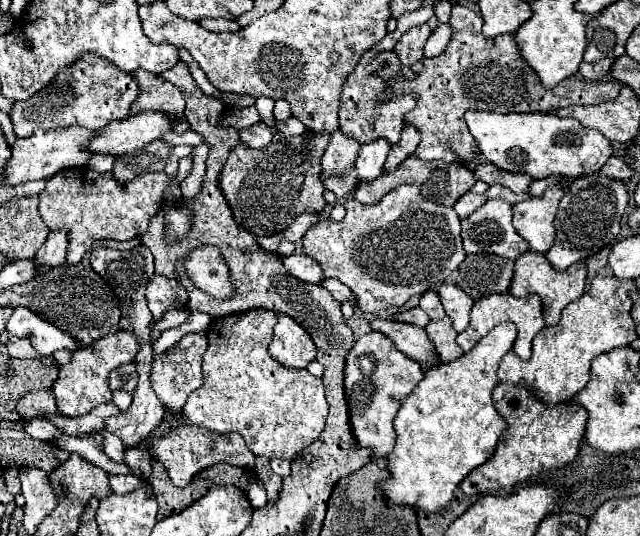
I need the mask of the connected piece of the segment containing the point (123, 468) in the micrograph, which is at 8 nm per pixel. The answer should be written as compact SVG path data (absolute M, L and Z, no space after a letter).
M94 433L94 435L84 435L84 437L68 437L68 435L60 435L52 441L54 445L60 445L60 449L64 449L66 453L76 453L82 459L90 461L96 467L102 467L104 471L118 475L118 473L130 473L128 465L118 465L114 461L110 461L110 457L106 457L106 453L102 451L102 435Z

